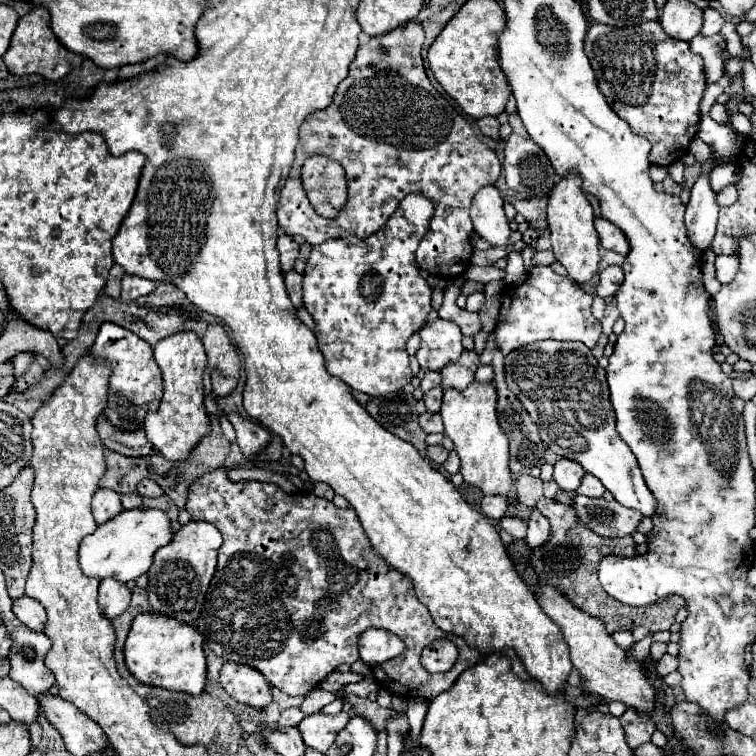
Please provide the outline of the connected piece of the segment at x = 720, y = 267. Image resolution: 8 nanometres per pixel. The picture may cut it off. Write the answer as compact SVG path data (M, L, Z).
M717 256L715 270L717 270L717 280L721 284L729 284L739 272L739 258L737 256Z

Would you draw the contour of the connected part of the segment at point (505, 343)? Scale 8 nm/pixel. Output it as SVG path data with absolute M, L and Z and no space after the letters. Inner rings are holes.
M535 266L529 270L527 280L523 284L511 286L503 294L499 306L501 312L491 334L503 356L511 354L513 350L525 344L547 338L577 340L593 348L601 336L601 322L591 312L591 300L593 296L587 294L571 278L555 274L549 266Z

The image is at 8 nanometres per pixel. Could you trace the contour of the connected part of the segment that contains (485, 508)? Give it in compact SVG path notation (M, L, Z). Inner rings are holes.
M485 496L481 500L481 512L491 518L491 520L499 520L505 516L507 512L507 498L501 496Z

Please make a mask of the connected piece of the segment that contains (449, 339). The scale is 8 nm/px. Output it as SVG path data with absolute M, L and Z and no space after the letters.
M441 318L421 328L421 346L415 354L421 368L439 372L447 364L457 362L463 354L461 336L463 334L455 322Z

